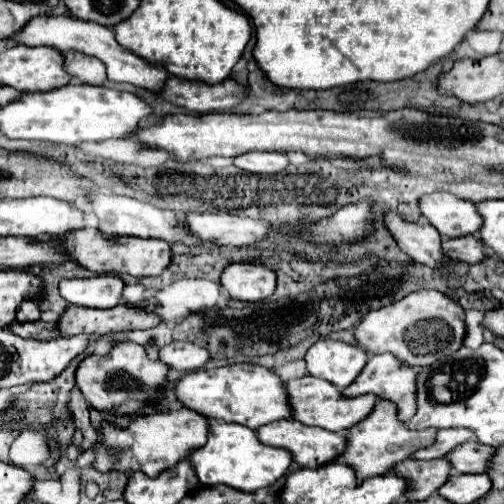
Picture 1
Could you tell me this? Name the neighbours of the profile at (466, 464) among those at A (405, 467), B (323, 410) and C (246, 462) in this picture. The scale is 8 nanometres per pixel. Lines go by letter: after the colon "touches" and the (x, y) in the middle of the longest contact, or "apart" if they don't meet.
A: touches (449, 463)
B: apart
C: apart

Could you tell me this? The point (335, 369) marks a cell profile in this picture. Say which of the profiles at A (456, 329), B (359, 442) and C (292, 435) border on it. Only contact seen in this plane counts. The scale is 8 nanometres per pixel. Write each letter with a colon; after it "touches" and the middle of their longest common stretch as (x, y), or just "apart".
A: touches (363, 349)
B: apart
C: apart

